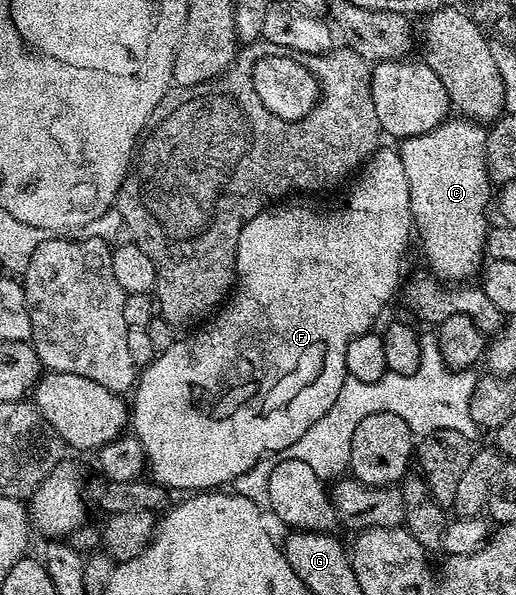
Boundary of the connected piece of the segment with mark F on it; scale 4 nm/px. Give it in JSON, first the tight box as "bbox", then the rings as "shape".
{"bbox":[130,147,414,490],"shape":[[[381,147],[381,148],[380,148],[380,149],[379,149],[379,150],[377,150],[377,151],[375,151],[375,152],[373,152],[373,153],[372,153],[372,155],[371,155],[371,156],[369,156],[369,157],[368,157],[368,159],[367,159],[367,160],[365,160],[365,161],[364,161],[364,163],[363,163],[363,165],[362,165],[362,167],[361,167],[361,168],[360,168],[360,169],[359,169],[359,172],[358,172],[358,175],[357,175],[357,176],[356,176],[356,177],[355,177],[355,179],[353,179],[353,180],[352,180],[352,181],[351,181],[351,184],[352,184],[352,183],[353,183],[353,184],[352,184],[352,189],[350,189],[350,190],[349,190],[349,192],[348,192],[348,193],[346,193],[346,194],[345,194],[345,196],[344,196],[344,201],[342,201],[342,202],[341,202],[341,204],[288,204],[288,203],[292,203],[292,202],[277,202],[277,203],[274,203],[274,204],[269,204],[269,205],[268,205],[268,207],[267,207],[267,208],[263,208],[263,210],[262,210],[262,211],[261,211],[261,212],[259,212],[259,213],[258,213],[258,215],[257,215],[257,216],[255,216],[255,217],[254,217],[254,218],[250,218],[250,222],[246,222],[246,226],[242,226],[242,234],[238,234],[238,250],[237,250],[237,251],[236,251],[236,279],[235,279],[235,281],[234,281],[234,287],[233,287],[233,289],[232,289],[232,291],[231,291],[231,293],[230,293],[230,295],[229,295],[229,296],[228,296],[228,297],[227,297],[227,300],[226,300],[226,303],[225,303],[225,304],[224,304],[224,305],[223,305],[223,307],[221,307],[221,308],[220,308],[220,309],[219,309],[219,312],[218,312],[218,315],[217,315],[217,316],[216,316],[216,317],[215,317],[215,318],[212,318],[212,319],[216,319],[216,318],[217,318],[217,320],[212,320],[212,319],[209,319],[209,320],[208,320],[208,321],[207,321],[207,324],[208,324],[208,323],[209,323],[209,324],[208,324],[208,328],[204,328],[204,327],[201,327],[201,328],[200,328],[200,329],[199,329],[199,330],[196,330],[196,331],[200,331],[200,330],[201,330],[201,332],[196,332],[196,333],[194,333],[194,334],[193,334],[193,336],[188,336],[188,337],[186,337],[186,338],[185,338],[185,340],[184,340],[184,337],[183,337],[183,338],[177,338],[177,339],[176,339],[176,341],[175,341],[175,342],[174,342],[174,343],[173,343],[173,344],[172,344],[172,345],[170,345],[170,346],[169,346],[169,347],[168,347],[168,348],[166,348],[166,349],[163,349],[163,351],[161,351],[161,352],[160,352],[160,353],[159,353],[159,355],[157,355],[157,356],[160,356],[160,357],[158,357],[158,358],[157,358],[157,360],[152,360],[152,361],[150,361],[150,362],[149,362],[149,364],[148,364],[148,365],[146,365],[146,366],[145,366],[145,368],[142,368],[142,371],[141,371],[141,372],[140,372],[140,373],[139,373],[139,376],[138,376],[138,379],[137,379],[137,381],[136,381],[136,383],[135,383],[135,385],[134,385],[134,391],[133,391],[133,392],[132,392],[132,393],[131,393],[131,396],[132,396],[132,395],[133,395],[133,396],[132,396],[132,400],[131,400],[131,396],[130,396],[130,428],[131,428],[131,431],[132,431],[132,432],[133,432],[133,433],[134,433],[134,434],[135,434],[135,436],[137,436],[137,437],[138,437],[138,438],[139,438],[139,439],[140,439],[140,442],[141,442],[141,444],[142,444],[142,446],[143,446],[143,447],[144,447],[144,459],[145,459],[145,461],[146,461],[146,468],[147,468],[147,471],[148,471],[148,472],[149,472],[149,473],[150,473],[150,472],[151,472],[151,471],[152,471],[152,476],[151,476],[151,479],[152,479],[152,480],[153,480],[153,481],[155,481],[155,483],[158,483],[158,484],[161,484],[161,486],[163,486],[163,488],[171,488],[171,489],[173,489],[173,490],[179,490],[179,488],[192,488],[192,489],[188,489],[188,490],[220,490],[220,489],[223,489],[223,488],[224,488],[224,487],[225,487],[225,486],[228,486],[228,485],[231,485],[231,483],[232,483],[232,481],[234,481],[234,480],[239,480],[239,479],[241,479],[241,478],[244,478],[244,477],[247,477],[247,476],[248,476],[248,475],[249,475],[249,473],[251,473],[251,472],[248,472],[248,471],[250,471],[250,470],[251,470],[251,468],[252,468],[252,467],[254,467],[254,466],[255,466],[255,464],[256,464],[256,463],[258,463],[258,462],[259,462],[259,460],[260,460],[260,459],[262,459],[262,458],[263,458],[263,456],[268,456],[268,455],[270,455],[270,454],[271,454],[271,452],[276,452],[276,454],[283,454],[283,453],[284,453],[284,451],[286,451],[286,450],[287,450],[287,448],[289,448],[289,447],[290,447],[290,446],[294,446],[294,442],[298,442],[298,438],[302,438],[302,434],[306,434],[306,430],[310,430],[310,426],[314,426],[314,422],[318,422],[318,418],[322,418],[322,414],[326,414],[326,410],[330,410],[330,406],[334,406],[334,398],[338,398],[338,390],[342,390],[342,382],[343,382],[343,381],[344,381],[344,379],[345,379],[345,378],[346,378],[346,346],[350,346],[350,342],[351,342],[351,341],[352,341],[352,340],[353,340],[353,339],[354,339],[354,338],[358,338],[358,337],[359,337],[359,336],[360,336],[360,335],[362,335],[362,333],[363,333],[363,332],[371,332],[371,331],[373,331],[373,328],[374,328],[374,325],[372,325],[372,323],[374,323],[374,322],[375,322],[375,320],[376,320],[376,319],[378,319],[378,318],[379,318],[379,316],[380,316],[380,311],[382,311],[382,310],[383,310],[383,308],[384,308],[384,307],[386,307],[386,306],[387,306],[387,304],[388,304],[388,303],[390,303],[390,302],[391,302],[391,300],[392,300],[392,295],[394,295],[394,294],[395,294],[395,292],[396,292],[396,295],[397,295],[397,292],[398,292],[398,289],[399,289],[399,288],[400,288],[400,287],[401,287],[401,284],[402,284],[402,276],[401,276],[401,280],[400,280],[400,263],[402,263],[402,262],[403,262],[403,260],[404,260],[404,251],[406,251],[406,250],[407,250],[407,248],[408,248],[408,235],[409,235],[409,236],[410,236],[410,237],[411,237],[411,236],[412,236],[412,235],[413,235],[413,232],[414,232],[414,225],[413,225],[413,222],[412,222],[412,211],[411,211],[411,210],[410,210],[410,186],[409,186],[409,185],[408,185],[408,183],[407,183],[407,182],[406,182],[406,166],[402,166],[402,158],[401,158],[401,157],[400,157],[400,153],[399,153],[399,151],[397,151],[397,149],[396,149],[396,148],[395,148],[395,147],[393,147],[393,148],[384,148],[384,149],[383,149],[383,148],[384,148],[384,147]]]}

